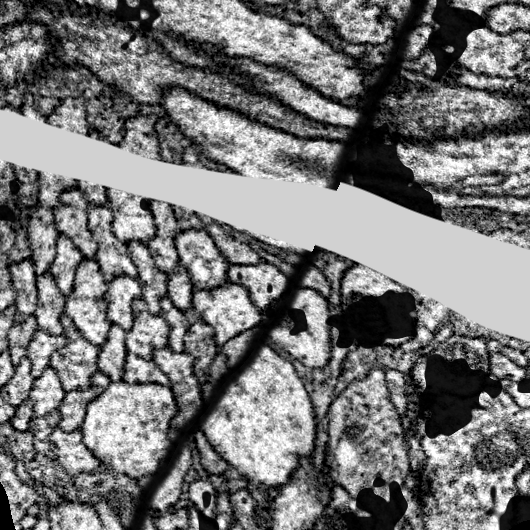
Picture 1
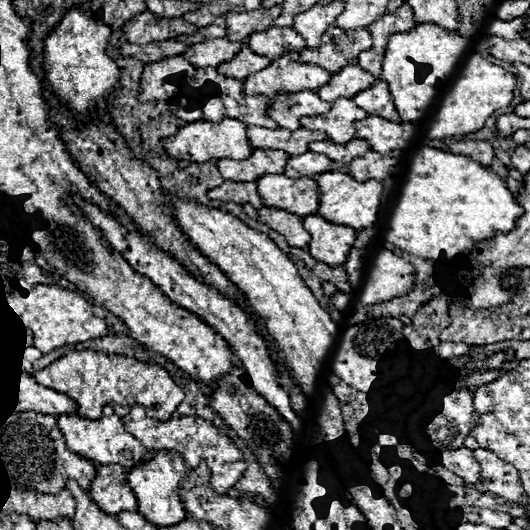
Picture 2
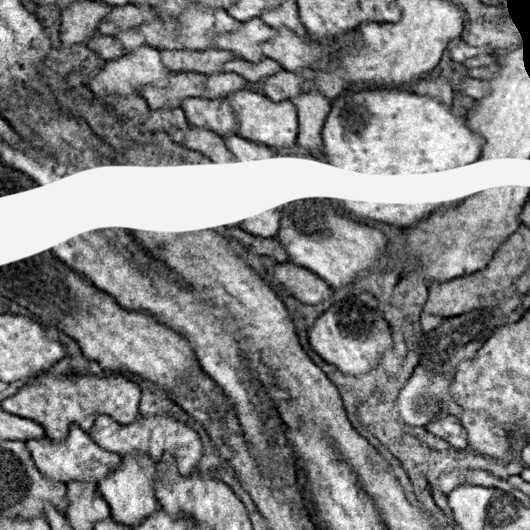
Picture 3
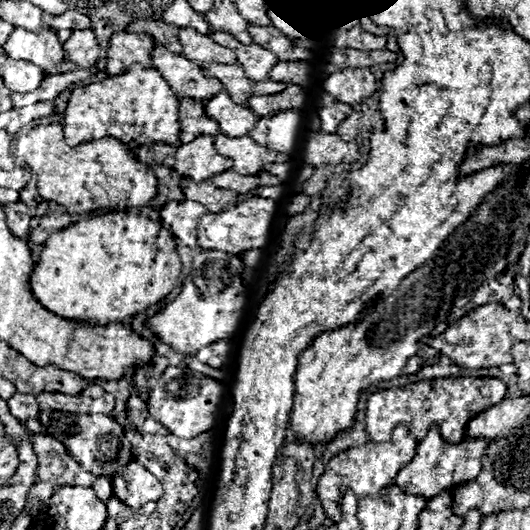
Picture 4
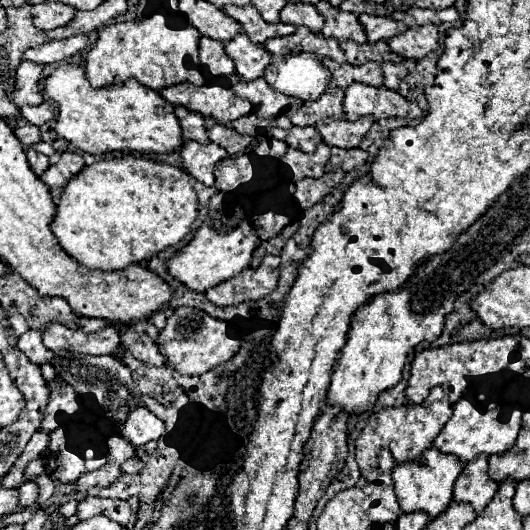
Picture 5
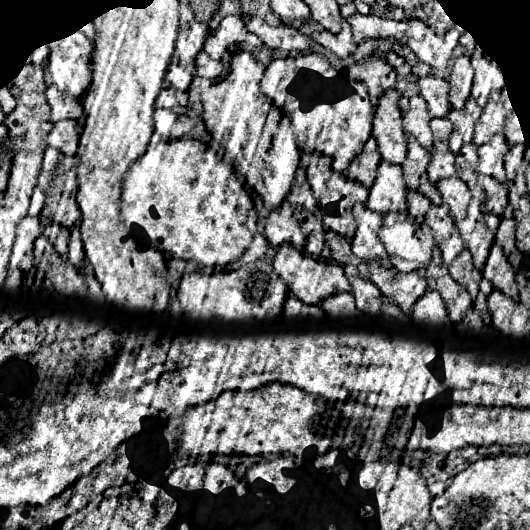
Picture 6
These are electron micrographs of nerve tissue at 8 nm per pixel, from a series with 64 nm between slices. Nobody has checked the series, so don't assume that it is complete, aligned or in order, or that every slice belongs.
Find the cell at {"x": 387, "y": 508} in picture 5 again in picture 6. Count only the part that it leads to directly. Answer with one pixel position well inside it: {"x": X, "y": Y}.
{"x": 125, "y": 526}

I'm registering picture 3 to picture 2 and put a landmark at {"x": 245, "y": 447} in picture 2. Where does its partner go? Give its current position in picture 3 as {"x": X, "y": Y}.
{"x": 200, "y": 426}

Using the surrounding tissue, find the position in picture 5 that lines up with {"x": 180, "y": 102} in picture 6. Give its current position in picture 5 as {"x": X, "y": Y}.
{"x": 49, "y": 154}

